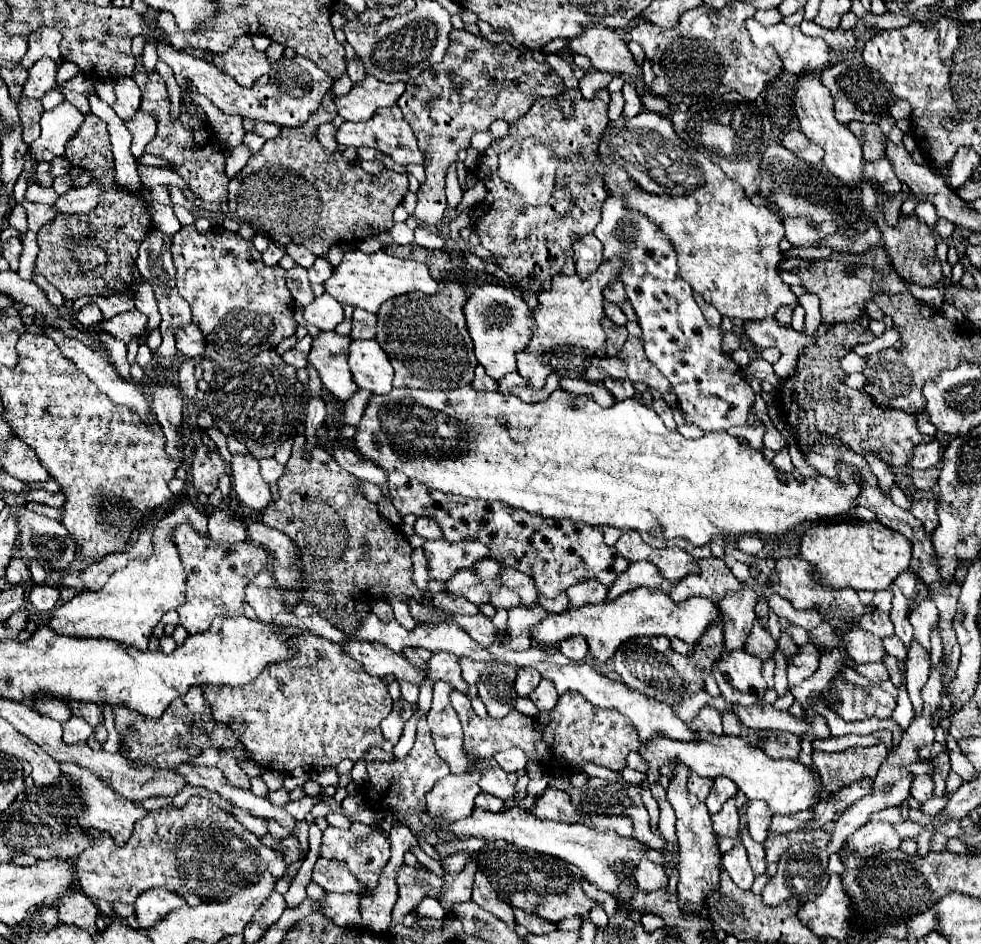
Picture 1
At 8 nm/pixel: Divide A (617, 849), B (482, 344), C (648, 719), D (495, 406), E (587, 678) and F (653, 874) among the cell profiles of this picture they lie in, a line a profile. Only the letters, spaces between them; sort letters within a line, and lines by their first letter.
A
B
C E
D
F

